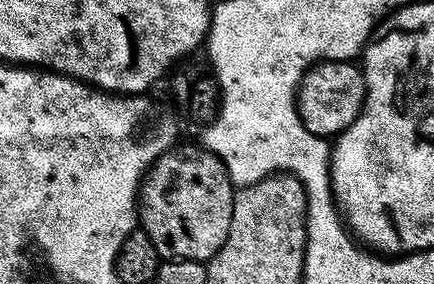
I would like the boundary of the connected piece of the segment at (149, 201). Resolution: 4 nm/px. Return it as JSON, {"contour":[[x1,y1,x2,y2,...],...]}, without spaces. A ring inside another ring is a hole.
{"contour":[[174,148,149,172,139,199,139,222,162,259,210,263,227,244,235,187,227,168,204,148]]}

